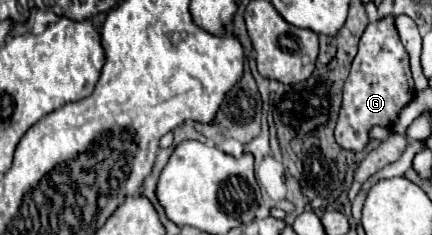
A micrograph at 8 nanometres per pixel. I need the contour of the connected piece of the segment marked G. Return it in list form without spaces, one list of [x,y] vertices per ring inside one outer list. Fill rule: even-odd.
[[[384,16],[374,24],[368,24],[358,46],[358,54],[352,60],[350,74],[344,82],[344,100],[336,124],[336,142],[352,152],[364,150],[368,144],[368,130],[372,126],[392,126],[400,110],[414,98],[414,80],[408,64],[406,48],[400,42],[394,26],[394,16]]]

